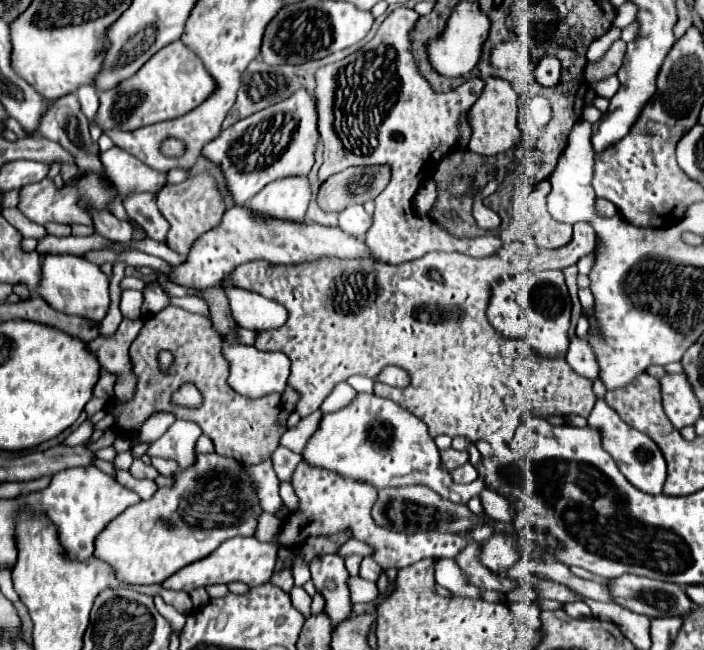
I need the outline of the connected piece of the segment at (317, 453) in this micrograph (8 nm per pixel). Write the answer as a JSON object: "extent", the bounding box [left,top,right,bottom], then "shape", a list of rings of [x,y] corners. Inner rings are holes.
{"extent":[302,394,484,504],"shape":[[[358,394],[350,406],[334,414],[326,414],[320,428],[306,444],[302,458],[342,476],[370,482],[378,490],[390,486],[424,484],[454,504],[468,504],[468,500],[484,488],[482,480],[477,479],[468,486],[454,484],[450,474],[440,468],[440,452],[426,424],[396,402],[374,394]]]}

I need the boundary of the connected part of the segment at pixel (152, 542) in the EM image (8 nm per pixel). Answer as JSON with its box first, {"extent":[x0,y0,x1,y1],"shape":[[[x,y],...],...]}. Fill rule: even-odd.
{"extent":[94,452,264,584],"shape":[[[216,452],[196,454],[196,462],[180,470],[174,476],[172,486],[158,488],[150,500],[142,500],[114,518],[96,538],[94,556],[110,562],[110,566],[118,570],[118,578],[122,578],[126,584],[162,584],[180,568],[210,556],[222,542],[234,536],[254,536],[262,512],[264,510],[246,472],[246,464],[228,456],[220,456]]]}

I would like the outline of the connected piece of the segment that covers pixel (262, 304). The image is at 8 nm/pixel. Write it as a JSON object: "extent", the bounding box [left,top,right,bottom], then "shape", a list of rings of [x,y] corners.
{"extent":[220,284,286,332],"shape":[[[220,284],[220,288],[226,292],[226,296],[230,298],[230,308],[232,308],[232,316],[238,322],[238,326],[248,328],[248,330],[256,330],[256,332],[264,332],[264,330],[276,330],[280,328],[286,320],[284,318],[284,308],[278,302],[272,302],[260,294],[250,294],[248,290],[238,290],[238,288],[224,288]]]}

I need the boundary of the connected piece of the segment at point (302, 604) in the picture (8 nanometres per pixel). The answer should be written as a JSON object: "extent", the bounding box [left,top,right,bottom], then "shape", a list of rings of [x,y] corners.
{"extent":[290,586,312,618],"shape":[[[294,586],[292,588],[292,592],[290,592],[290,596],[292,596],[292,602],[294,602],[294,606],[304,614],[305,618],[309,618],[311,614],[310,606],[312,604],[312,598],[304,592],[304,588],[298,588],[298,586]]]}

